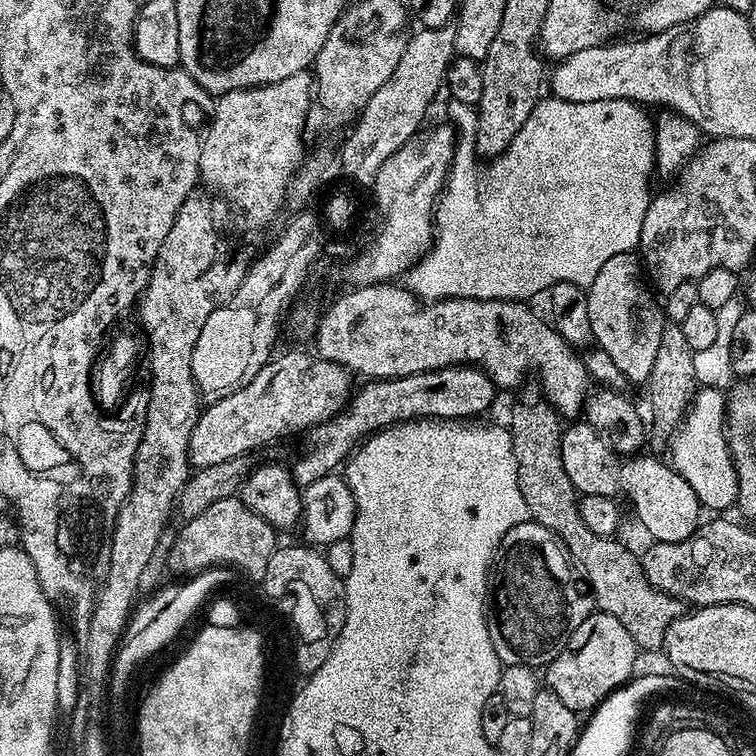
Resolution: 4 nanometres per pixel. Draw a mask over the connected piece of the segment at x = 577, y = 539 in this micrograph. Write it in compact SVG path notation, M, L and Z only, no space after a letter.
M543 398L524 400L512 412L510 431L512 434L512 449L516 455L518 480L522 490L522 498L526 498L529 517L535 523L546 526L556 533L562 541L569 557L574 561L575 567L582 573L583 579L594 597L595 607L601 612L618 618L618 622L622 622L622 626L626 626L626 630L630 630L630 638L634 638L637 649L659 649L663 645L668 627L682 614L681 601L671 592L662 592L658 588L653 588L644 573L641 557L635 556L626 545L619 544L619 539L594 534L594 530L590 530L582 522L578 493L566 474L566 466L562 466L562 454L560 453L562 420L556 409Z

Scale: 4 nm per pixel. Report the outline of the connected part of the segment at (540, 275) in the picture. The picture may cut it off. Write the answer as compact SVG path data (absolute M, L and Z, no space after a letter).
M541 99L534 106L509 148L491 161L492 169L485 180L478 176L478 168L472 164L476 138L475 133L472 133L473 105L457 100L449 103L451 121L461 133L468 132L468 136L466 140L460 138L456 141L456 153L452 155L448 179L436 202L432 247L406 273L408 291L420 297L421 301L459 298L520 302L528 298L524 296L551 289L548 240L540 240L540 236L548 236L548 228L552 228L552 208L580 212L584 220L596 220L596 216L600 216L600 224L604 224L604 228L596 228L596 232L600 232L600 240L604 240L604 232L608 232L608 236L620 236L620 224L628 220L628 240L604 240L600 248L624 248L630 252L639 245L636 232L642 234L640 212L648 209L648 175L654 172L656 163L656 128L651 118L644 113L647 111L635 100L566 102L547 99Z

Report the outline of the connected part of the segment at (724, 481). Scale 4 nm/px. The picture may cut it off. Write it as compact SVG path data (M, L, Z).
M701 387L696 393L692 407L688 409L684 423L680 431L671 437L673 444L671 467L676 469L676 473L686 482L690 482L690 490L700 500L705 509L713 508L713 513L720 514L723 508L733 507L736 504L738 494L738 478L736 477L736 467L732 461L732 455L728 449L728 437L726 435L726 396L721 389Z

